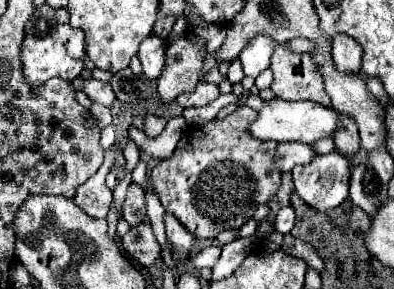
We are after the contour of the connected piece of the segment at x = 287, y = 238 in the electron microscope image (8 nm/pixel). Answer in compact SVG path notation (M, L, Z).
M285 234L285 236L283 236L283 246L281 246L281 250L287 252L287 254L291 254L291 256L299 256L301 260L305 260L305 264L307 264L309 268L315 268L317 272L323 270L323 260L317 256L315 248L311 248L311 244L307 244L307 242L303 242L303 240L293 238L291 234Z

